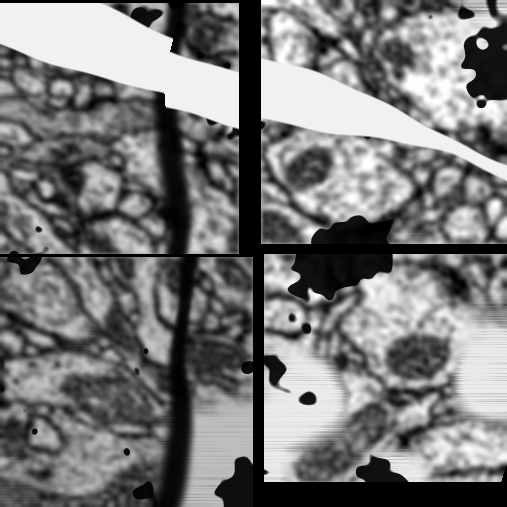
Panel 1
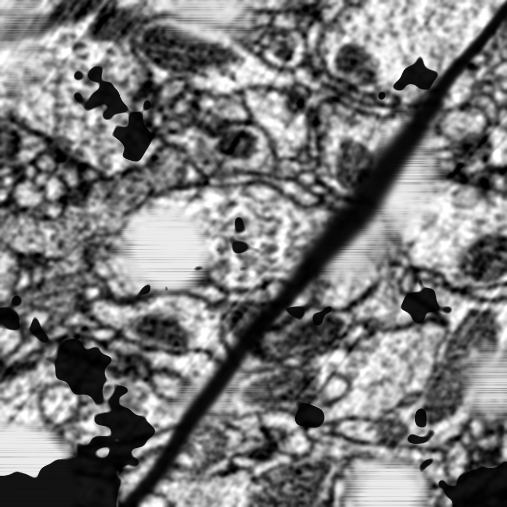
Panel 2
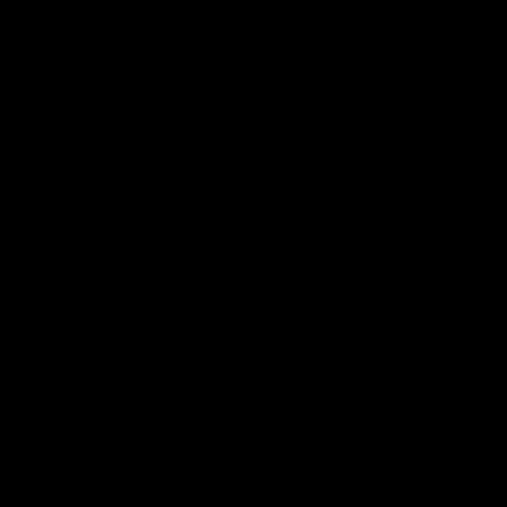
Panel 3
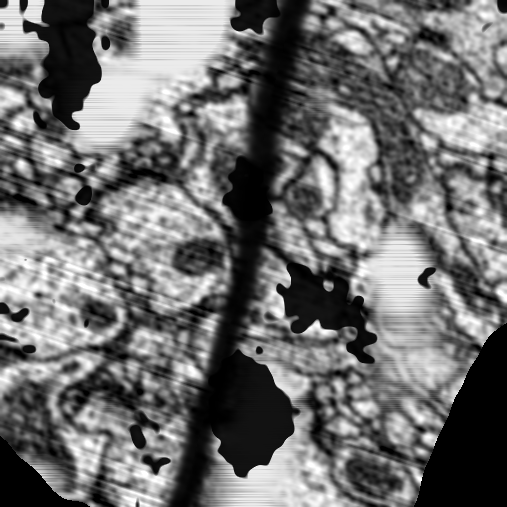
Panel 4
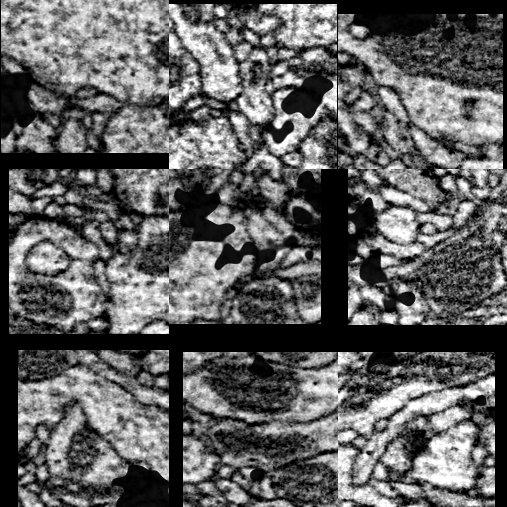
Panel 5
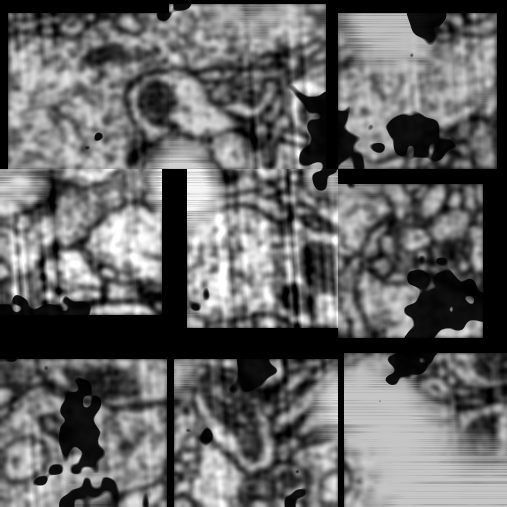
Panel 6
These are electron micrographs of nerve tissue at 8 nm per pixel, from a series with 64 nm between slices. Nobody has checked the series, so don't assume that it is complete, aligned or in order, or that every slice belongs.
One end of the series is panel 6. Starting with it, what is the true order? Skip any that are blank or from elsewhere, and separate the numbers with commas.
6, 2, 1, 4, 5

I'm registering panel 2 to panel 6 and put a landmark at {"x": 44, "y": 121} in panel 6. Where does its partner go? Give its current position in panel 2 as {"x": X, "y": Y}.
{"x": 44, "y": 64}

